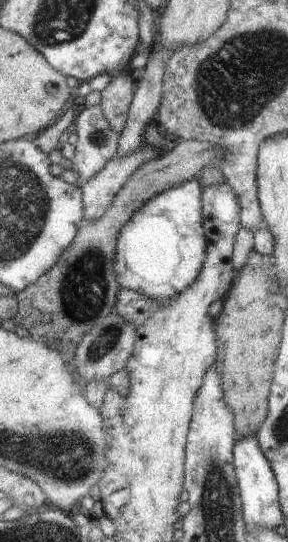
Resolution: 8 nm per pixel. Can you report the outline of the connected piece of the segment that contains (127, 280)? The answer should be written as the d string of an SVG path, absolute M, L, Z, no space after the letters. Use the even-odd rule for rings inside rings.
M196 180L151 199L119 235L115 273L122 288L166 302L186 291L207 260L208 238L203 221L203 185Z

